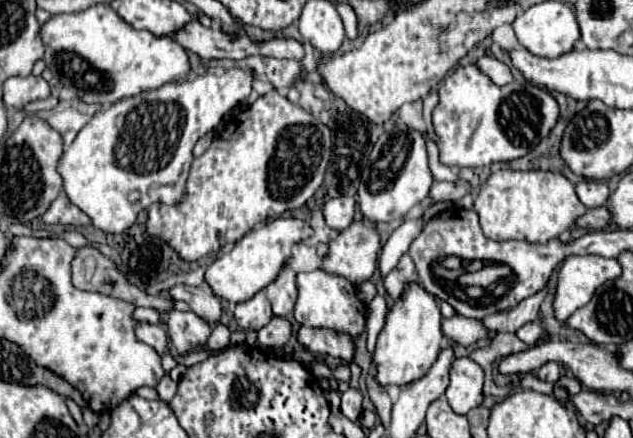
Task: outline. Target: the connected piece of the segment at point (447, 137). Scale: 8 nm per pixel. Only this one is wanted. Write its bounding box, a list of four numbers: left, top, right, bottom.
[433,62,559,166]

